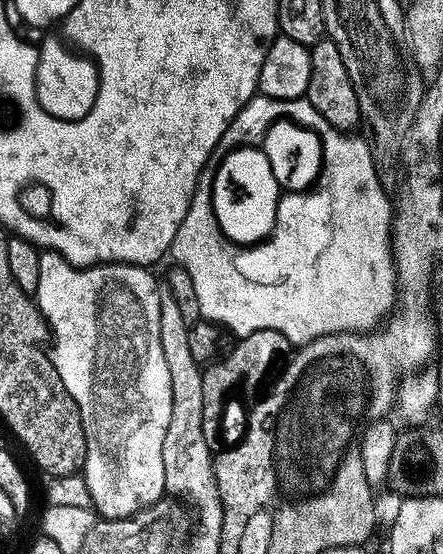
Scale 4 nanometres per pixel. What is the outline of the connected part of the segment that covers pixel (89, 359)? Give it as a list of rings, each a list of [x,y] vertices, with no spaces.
[[[40,252],[41,270],[38,288],[34,299],[40,307],[40,313],[48,322],[50,329],[50,351],[52,361],[62,378],[62,386],[74,398],[78,414],[82,418],[82,430],[86,434],[86,458],[82,475],[86,490],[90,490],[92,508],[105,520],[125,520],[135,512],[141,512],[165,495],[164,471],[162,470],[162,441],[166,438],[166,426],[170,426],[170,369],[166,366],[166,357],[162,354],[162,334],[160,333],[160,288],[147,267],[138,264],[91,264],[89,268],[78,268],[66,262],[57,252]]]

